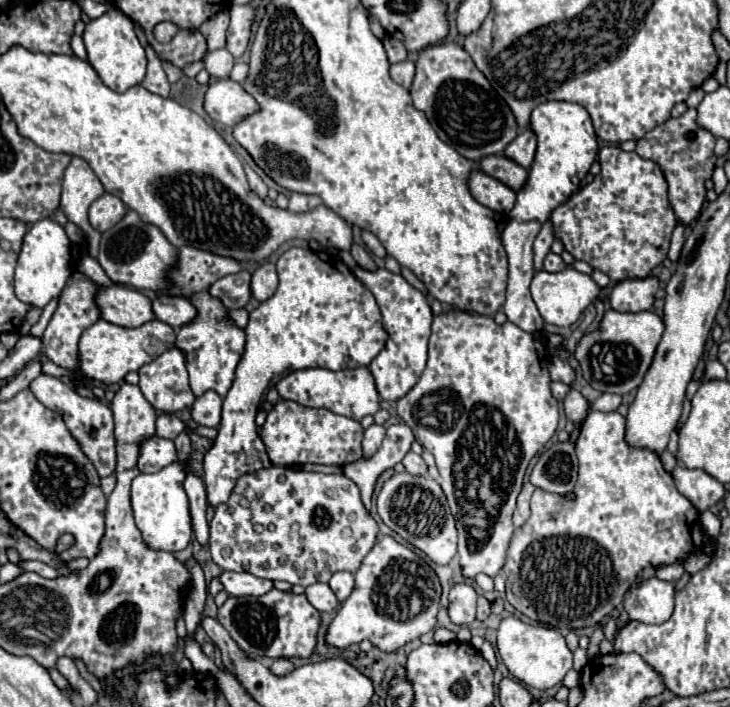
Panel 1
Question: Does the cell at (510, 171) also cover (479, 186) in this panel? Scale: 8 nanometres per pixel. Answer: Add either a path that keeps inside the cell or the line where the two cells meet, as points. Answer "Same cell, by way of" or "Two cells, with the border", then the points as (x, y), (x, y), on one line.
Two cells, with the border (477, 167), (482, 172), (488, 174), (488, 176), (500, 180), (502, 184), (506, 184), (512, 190), (517, 191)

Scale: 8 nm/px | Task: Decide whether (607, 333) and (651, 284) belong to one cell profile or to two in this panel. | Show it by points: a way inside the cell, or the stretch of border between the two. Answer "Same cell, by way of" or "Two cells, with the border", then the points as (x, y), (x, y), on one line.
Two cells, with the border (611, 309), (616, 310), (616, 312), (632, 312), (632, 314), (636, 314), (636, 312), (645, 312), (653, 310)

